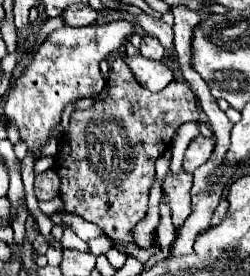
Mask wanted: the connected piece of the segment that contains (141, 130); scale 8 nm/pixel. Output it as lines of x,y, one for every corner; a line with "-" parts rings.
122,54
114,60
108,80
112,90
104,100
100,100
94,108
88,108
84,112
74,112
70,116
68,134
60,142
54,168
62,180
60,196
68,212
78,214
84,220
100,226
104,234
112,240
132,242
132,228
148,212
148,194
156,176
156,160
170,146
178,126
190,120
198,120
200,112
198,112
196,96
184,82
170,82
160,92
144,90
136,82
136,76
132,74
130,66
124,62

